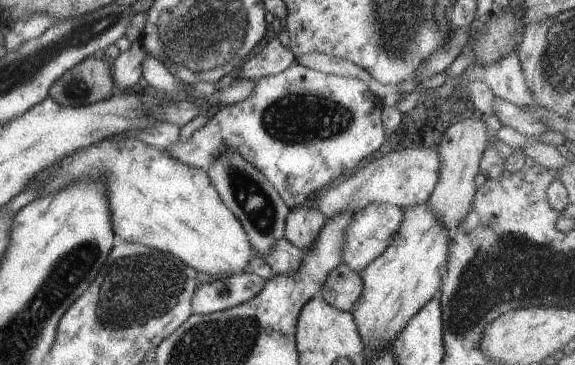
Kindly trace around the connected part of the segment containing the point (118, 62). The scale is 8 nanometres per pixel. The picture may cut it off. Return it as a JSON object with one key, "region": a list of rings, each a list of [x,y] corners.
{"region":[[[135,40],[130,49],[121,52],[114,61],[115,72],[112,75],[116,91],[133,87],[141,79],[141,63],[148,53],[142,46],[141,40]]]}

